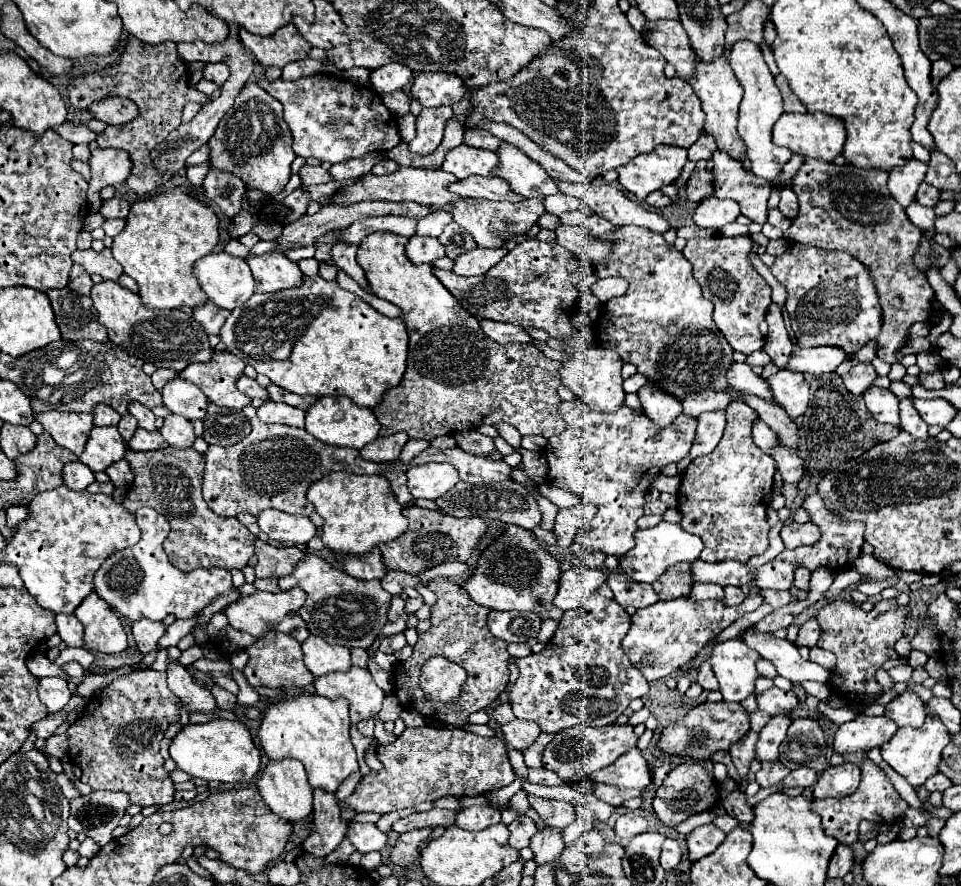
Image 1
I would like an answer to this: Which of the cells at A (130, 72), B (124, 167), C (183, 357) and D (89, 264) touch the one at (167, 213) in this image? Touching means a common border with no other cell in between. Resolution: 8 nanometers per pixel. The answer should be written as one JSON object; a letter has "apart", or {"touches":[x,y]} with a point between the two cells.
{"A":{"touches":[150,195]},"B":"apart","C":{"touches":[154,308]},"D":{"touches":[116,260]}}

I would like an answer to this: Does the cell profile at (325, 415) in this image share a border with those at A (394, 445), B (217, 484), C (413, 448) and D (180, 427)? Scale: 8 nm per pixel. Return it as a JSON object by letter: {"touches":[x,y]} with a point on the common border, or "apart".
{"A":{"touches":[369,443]},"B":{"touches":[327,443]},"C":"apart","D":"apart"}

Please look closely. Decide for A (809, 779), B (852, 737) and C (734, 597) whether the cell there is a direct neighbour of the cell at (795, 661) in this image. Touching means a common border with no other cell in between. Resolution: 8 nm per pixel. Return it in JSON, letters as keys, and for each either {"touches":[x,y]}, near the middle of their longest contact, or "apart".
{"A":"apart","B":"apart","C":"apart"}

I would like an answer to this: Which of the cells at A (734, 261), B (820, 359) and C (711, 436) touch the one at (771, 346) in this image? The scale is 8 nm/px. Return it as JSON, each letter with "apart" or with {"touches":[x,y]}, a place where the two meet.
{"A":{"touches":[766,311]},"B":{"touches":[789,359]},"C":"apart"}

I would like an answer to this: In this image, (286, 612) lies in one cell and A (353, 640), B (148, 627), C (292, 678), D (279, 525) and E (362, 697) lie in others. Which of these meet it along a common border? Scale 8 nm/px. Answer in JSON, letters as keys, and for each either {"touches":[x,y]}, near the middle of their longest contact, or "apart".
{"A":{"touches":[302,606]},"B":"apart","C":{"touches":[282,633]},"D":"apart","E":"apart"}

